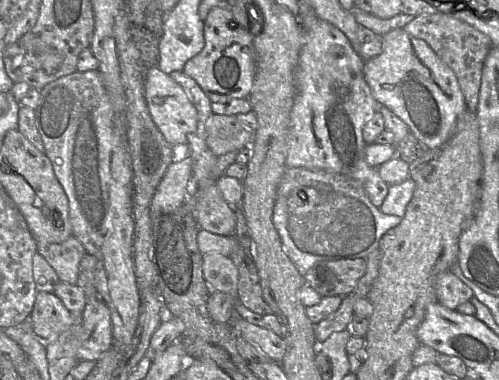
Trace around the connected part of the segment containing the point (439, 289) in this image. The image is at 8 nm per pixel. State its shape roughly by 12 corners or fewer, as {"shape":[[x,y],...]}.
{"shape":[[451,270],[435,282],[437,301],[451,310],[474,298]]}

